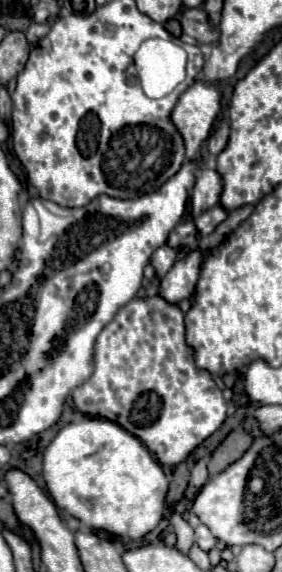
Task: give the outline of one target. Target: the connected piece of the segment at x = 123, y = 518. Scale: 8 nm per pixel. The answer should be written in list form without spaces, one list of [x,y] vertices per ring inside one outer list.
[[[85,416],[83,420],[61,428],[45,450],[43,478],[53,502],[57,502],[57,508],[69,512],[69,516],[77,518],[89,528],[105,530],[115,536],[129,536],[131,540],[141,540],[145,538],[145,534],[157,528],[157,524],[163,520],[163,514],[167,512],[165,496],[169,490],[169,480],[161,464],[153,458],[149,448],[141,444],[141,440],[125,432],[125,428],[121,428],[119,424],[113,424],[105,418]]]

